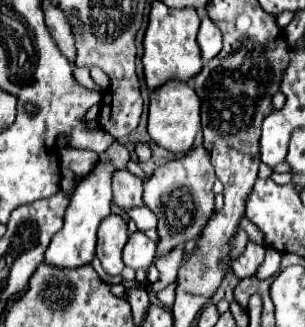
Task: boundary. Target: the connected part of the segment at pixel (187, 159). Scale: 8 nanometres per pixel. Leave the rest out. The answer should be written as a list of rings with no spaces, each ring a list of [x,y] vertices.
[[[195,146],[187,156],[171,160],[169,164],[155,170],[155,174],[145,182],[143,202],[157,216],[157,258],[167,256],[173,248],[185,246],[189,240],[197,238],[205,228],[207,220],[215,212],[215,194],[213,194],[215,172],[209,160],[209,154],[203,146]]]

